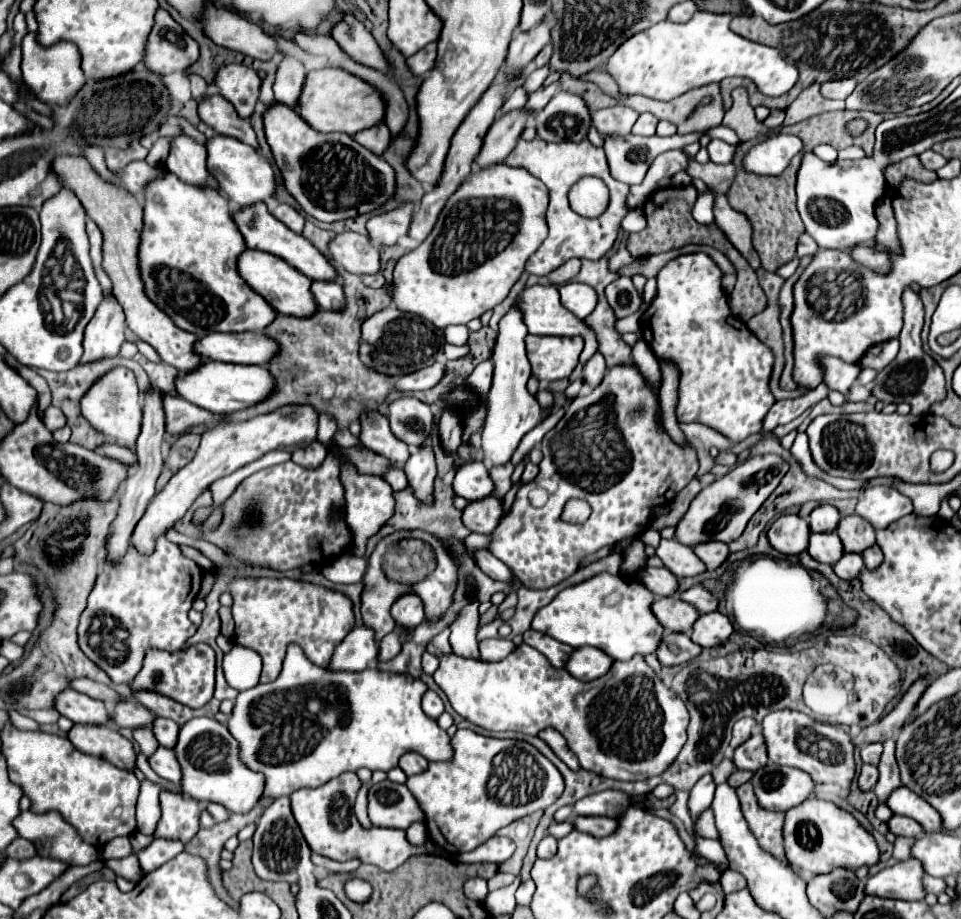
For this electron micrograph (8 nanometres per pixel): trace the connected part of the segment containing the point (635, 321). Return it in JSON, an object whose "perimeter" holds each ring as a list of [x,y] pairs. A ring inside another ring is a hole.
{"perimeter":[[[637,312],[628,317],[618,319],[616,321],[615,327],[616,330],[621,334],[629,333],[629,332],[638,332],[640,331],[640,317],[642,313]]]}

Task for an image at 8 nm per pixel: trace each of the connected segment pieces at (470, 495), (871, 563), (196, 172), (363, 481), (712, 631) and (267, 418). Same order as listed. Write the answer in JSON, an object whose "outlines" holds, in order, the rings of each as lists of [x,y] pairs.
{"outlines":[[[[472,461],[454,469],[452,489],[456,495],[472,501],[472,499],[482,499],[484,495],[492,495],[494,485],[492,479],[488,477],[488,469],[484,467],[484,463]]],[[[872,545],[872,547],[864,549],[860,555],[862,555],[862,559],[864,559],[864,565],[866,565],[868,569],[872,569],[872,567],[878,567],[878,565],[882,563],[882,551],[880,551],[880,547],[878,547],[878,545]]],[[[184,133],[172,137],[166,169],[178,175],[178,179],[182,179],[184,183],[198,187],[216,187],[216,183],[212,183],[212,177],[208,175],[208,167],[204,167],[204,145],[196,143]]],[[[344,465],[342,467],[342,479],[346,489],[346,521],[350,529],[354,531],[354,543],[356,543],[356,557],[364,557],[366,543],[370,537],[374,537],[394,515],[394,495],[392,487],[384,479],[376,479],[372,475],[358,475],[354,467]]],[[[718,611],[698,615],[696,623],[692,625],[690,639],[700,647],[716,647],[724,643],[732,635],[730,619]]],[[[286,405],[280,407],[268,415],[256,415],[242,423],[220,423],[214,429],[208,429],[202,435],[202,443],[194,455],[194,459],[174,473],[174,477],[166,483],[166,487],[150,501],[148,511],[138,521],[132,543],[140,553],[152,553],[156,535],[162,535],[166,529],[170,529],[178,519],[184,517],[184,513],[190,509],[194,499],[208,489],[208,485],[224,475],[230,475],[232,471],[244,467],[246,463],[252,463],[260,459],[264,453],[274,449],[286,449],[294,451],[298,447],[304,447],[312,441],[316,441],[316,427],[318,427],[318,413],[312,405]]]]}

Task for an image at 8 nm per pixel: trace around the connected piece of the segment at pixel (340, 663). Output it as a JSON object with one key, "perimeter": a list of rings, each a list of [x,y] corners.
{"perimeter":[[[366,625],[354,627],[346,639],[336,647],[330,669],[338,671],[364,671],[378,659],[378,643],[374,631]]]}

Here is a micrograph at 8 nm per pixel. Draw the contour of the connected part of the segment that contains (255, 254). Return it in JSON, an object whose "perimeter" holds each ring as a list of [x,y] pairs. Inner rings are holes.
{"perimeter":[[[244,249],[236,267],[238,267],[240,277],[252,287],[252,291],[262,295],[278,313],[312,315],[312,311],[318,309],[316,301],[312,299],[312,293],[308,291],[310,279],[306,275],[300,275],[300,271],[296,271],[294,267],[288,267],[288,263],[284,263],[280,257],[264,255],[264,251],[246,251]]]}

